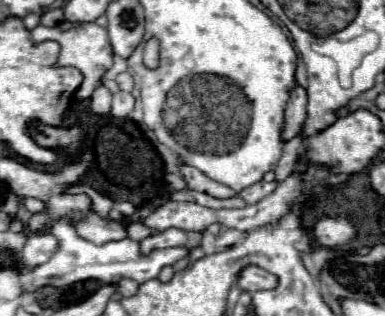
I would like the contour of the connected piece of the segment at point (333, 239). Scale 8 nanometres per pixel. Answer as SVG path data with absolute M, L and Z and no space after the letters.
M325 216L313 226L313 234L321 246L337 248L355 240L355 226L343 216Z

